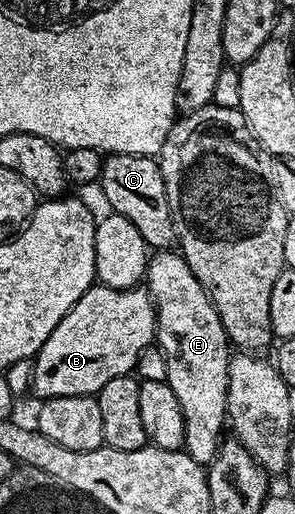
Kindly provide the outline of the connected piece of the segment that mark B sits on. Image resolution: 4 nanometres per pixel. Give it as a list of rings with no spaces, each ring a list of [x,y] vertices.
[[[93,286],[87,293],[69,311],[65,314],[65,318],[61,318],[61,322],[57,322],[57,326],[53,330],[53,334],[49,334],[49,338],[45,338],[45,342],[41,346],[41,350],[33,357],[33,367],[31,369],[31,386],[30,391],[36,392],[39,398],[48,396],[95,396],[105,386],[105,382],[110,382],[112,378],[121,378],[122,376],[134,373],[139,363],[139,355],[141,350],[152,347],[155,340],[155,304],[151,301],[151,294],[146,287],[138,288],[105,288],[102,286]]]

